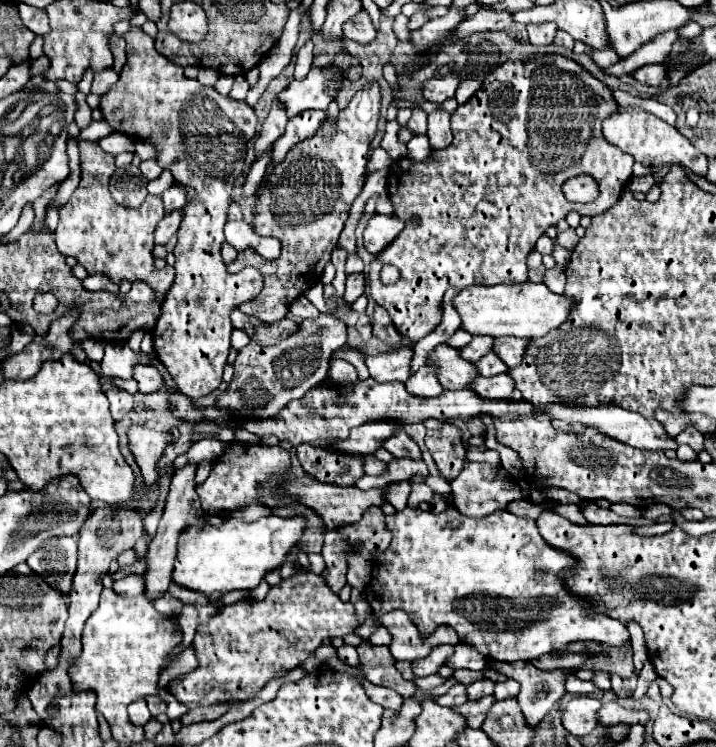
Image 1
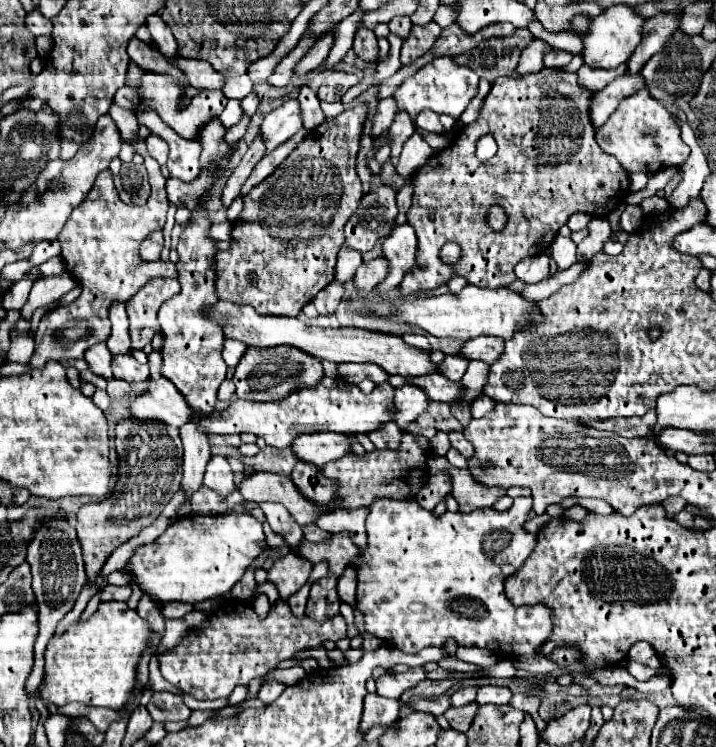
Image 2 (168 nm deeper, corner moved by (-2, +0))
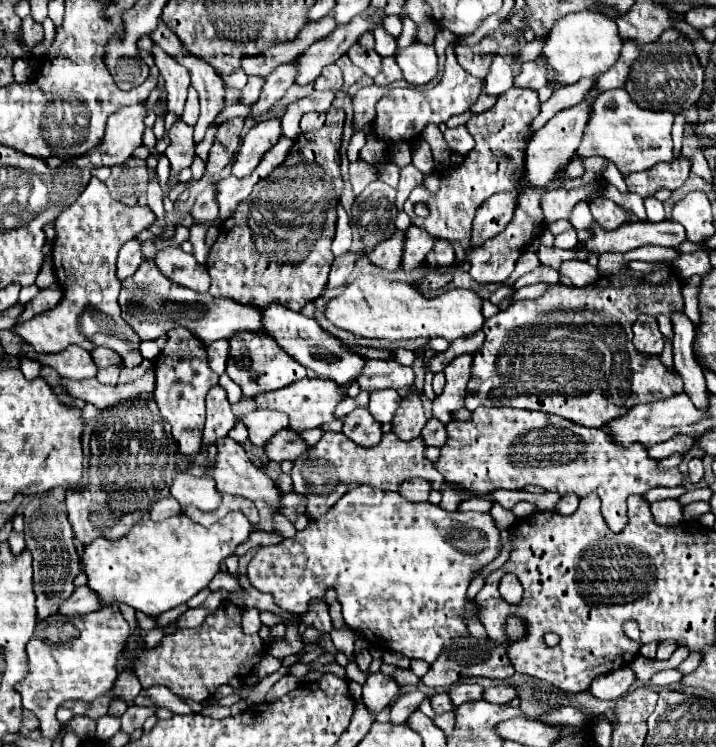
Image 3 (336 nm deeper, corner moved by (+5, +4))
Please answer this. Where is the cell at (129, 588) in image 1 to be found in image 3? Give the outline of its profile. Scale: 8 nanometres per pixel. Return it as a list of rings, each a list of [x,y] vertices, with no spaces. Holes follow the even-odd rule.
[[[78,587],[66,601],[62,601],[58,613],[72,617],[72,615],[86,615],[96,609],[100,609],[100,601],[96,593],[92,593],[88,587]]]

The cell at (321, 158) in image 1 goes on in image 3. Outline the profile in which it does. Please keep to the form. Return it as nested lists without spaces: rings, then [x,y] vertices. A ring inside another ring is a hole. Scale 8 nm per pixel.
[[[330,109],[326,125],[312,133],[302,133],[288,155],[288,159],[266,179],[262,179],[250,197],[242,201],[236,213],[220,227],[218,241],[212,245],[206,269],[212,277],[210,295],[212,297],[230,297],[242,305],[268,305],[280,303],[292,311],[300,311],[306,303],[318,299],[328,283],[328,275],[334,261],[330,243],[334,239],[336,225],[336,205],[342,195],[342,177],[340,177],[340,139],[344,127],[344,111]],[[302,151],[302,153],[300,153]],[[292,155],[298,155],[302,161],[294,163]]]

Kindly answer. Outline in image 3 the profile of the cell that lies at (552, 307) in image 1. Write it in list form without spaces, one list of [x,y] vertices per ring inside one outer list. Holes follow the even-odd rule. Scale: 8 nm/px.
[[[360,275],[352,283],[348,283],[342,293],[326,303],[324,315],[332,325],[354,333],[356,337],[388,341],[444,337],[448,341],[454,341],[482,329],[484,317],[480,313],[480,307],[482,301],[478,299],[478,295],[468,289],[452,289],[436,299],[426,299],[408,283],[388,281],[382,275]]]

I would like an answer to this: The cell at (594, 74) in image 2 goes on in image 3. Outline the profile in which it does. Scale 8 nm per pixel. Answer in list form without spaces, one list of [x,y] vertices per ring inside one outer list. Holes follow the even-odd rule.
[[[590,77],[590,79],[578,81],[578,83],[570,85],[570,87],[556,89],[556,91],[552,93],[552,97],[550,97],[546,103],[542,103],[538,117],[532,121],[532,125],[530,125],[532,135],[534,135],[542,125],[546,125],[546,121],[550,121],[550,117],[554,117],[558,111],[562,111],[562,109],[566,109],[566,107],[576,105],[578,101],[582,101],[582,97],[586,97],[586,93],[588,93],[588,89],[592,87],[592,83],[594,83],[594,79]]]

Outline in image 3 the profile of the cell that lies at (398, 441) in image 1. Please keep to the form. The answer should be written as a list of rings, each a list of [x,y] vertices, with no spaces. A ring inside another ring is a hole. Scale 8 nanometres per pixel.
[[[354,409],[350,415],[342,419],[342,433],[350,437],[356,445],[370,447],[376,445],[382,437],[380,423],[374,421],[374,417],[368,413],[368,409]]]

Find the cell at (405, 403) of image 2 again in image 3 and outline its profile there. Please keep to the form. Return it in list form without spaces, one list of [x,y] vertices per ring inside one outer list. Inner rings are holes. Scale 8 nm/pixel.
[[[394,389],[374,391],[374,393],[370,393],[368,411],[370,411],[370,415],[374,415],[374,419],[378,423],[390,423],[390,419],[394,417],[400,401],[402,401],[402,397]]]

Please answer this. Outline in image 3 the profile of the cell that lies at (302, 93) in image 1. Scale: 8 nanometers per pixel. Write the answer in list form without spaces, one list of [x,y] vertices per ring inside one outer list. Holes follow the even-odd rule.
[[[270,119],[252,127],[248,135],[242,139],[240,151],[232,165],[232,175],[238,179],[248,177],[258,167],[264,153],[278,143],[280,135],[282,135],[280,119]]]

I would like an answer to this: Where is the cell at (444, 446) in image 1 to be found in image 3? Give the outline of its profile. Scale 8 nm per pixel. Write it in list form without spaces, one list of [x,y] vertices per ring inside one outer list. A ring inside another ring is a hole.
[[[410,479],[410,481],[404,481],[398,489],[398,493],[408,499],[408,501],[428,501],[428,493],[430,493],[430,483],[428,481],[422,481],[422,479]]]

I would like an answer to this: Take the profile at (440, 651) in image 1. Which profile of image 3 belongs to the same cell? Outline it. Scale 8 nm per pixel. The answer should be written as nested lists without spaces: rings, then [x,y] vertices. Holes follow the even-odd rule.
[[[380,671],[374,675],[368,675],[368,683],[364,683],[362,689],[362,701],[370,709],[370,713],[380,713],[386,705],[392,703],[392,699],[398,695],[400,687],[396,681],[388,675],[382,675]]]

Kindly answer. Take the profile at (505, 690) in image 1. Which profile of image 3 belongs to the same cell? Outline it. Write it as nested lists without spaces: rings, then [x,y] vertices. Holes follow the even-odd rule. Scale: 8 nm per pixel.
[[[458,683],[454,687],[450,687],[448,691],[450,701],[454,707],[466,703],[466,701],[476,701],[482,699],[482,687],[480,685],[470,685],[470,683]]]

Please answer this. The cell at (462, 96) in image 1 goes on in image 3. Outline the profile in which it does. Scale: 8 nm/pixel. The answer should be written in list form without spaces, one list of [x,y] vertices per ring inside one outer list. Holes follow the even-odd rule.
[[[480,95],[480,99],[470,107],[470,111],[476,115],[476,113],[482,113],[482,111],[486,111],[486,109],[492,109],[494,107],[494,97],[490,97],[490,95]]]

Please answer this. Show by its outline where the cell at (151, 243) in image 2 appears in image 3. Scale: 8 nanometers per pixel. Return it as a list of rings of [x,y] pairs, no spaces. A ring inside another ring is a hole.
[[[136,239],[126,241],[126,245],[122,245],[122,249],[118,253],[118,261],[116,261],[118,279],[120,281],[128,279],[140,267],[142,261],[144,261],[144,257],[142,257],[142,251],[140,251],[140,243]]]

